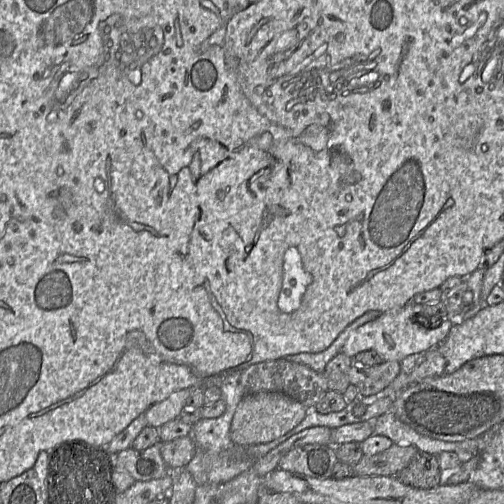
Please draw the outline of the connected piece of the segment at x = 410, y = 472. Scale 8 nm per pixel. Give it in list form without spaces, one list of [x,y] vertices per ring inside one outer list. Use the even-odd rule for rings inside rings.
[[[419,453],[398,472],[397,478],[408,486],[427,489],[440,484],[440,472],[437,456]]]

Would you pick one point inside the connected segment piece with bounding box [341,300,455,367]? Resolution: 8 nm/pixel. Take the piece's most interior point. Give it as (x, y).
(395, 336)

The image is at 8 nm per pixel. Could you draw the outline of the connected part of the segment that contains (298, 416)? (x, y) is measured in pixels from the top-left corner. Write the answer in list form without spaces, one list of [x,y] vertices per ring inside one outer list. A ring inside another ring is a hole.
[[[282,393],[245,394],[232,419],[231,440],[239,449],[271,442],[296,427],[305,418],[306,413],[306,406]]]

